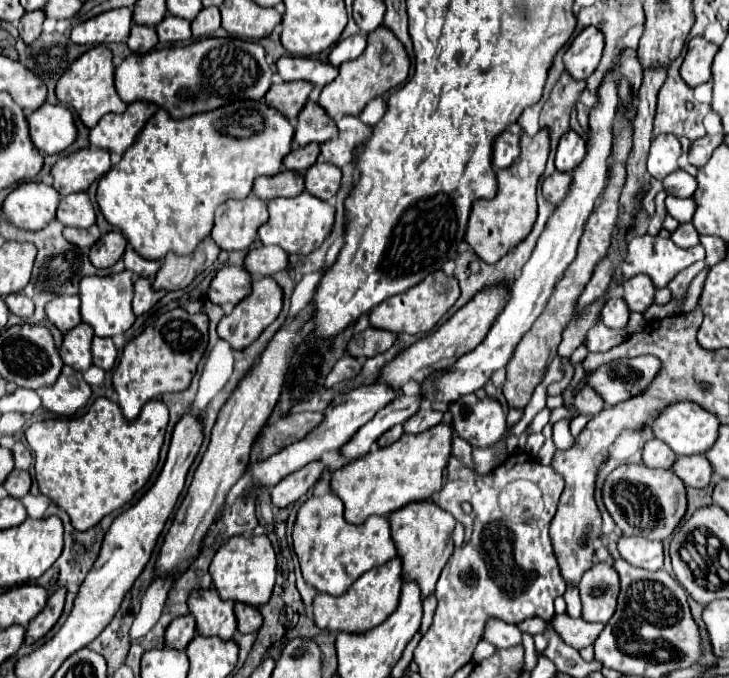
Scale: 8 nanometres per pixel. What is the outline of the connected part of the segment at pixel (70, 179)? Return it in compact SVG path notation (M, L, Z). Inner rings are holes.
M84 148L74 154L60 158L50 174L54 178L54 190L58 194L72 194L72 192L86 192L88 186L104 176L110 170L110 154L98 148Z

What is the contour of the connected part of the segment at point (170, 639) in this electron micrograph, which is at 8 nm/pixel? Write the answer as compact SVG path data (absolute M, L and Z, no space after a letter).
M192 614L178 616L166 628L166 646L176 648L176 650L186 650L188 642L194 638L194 634L196 634L194 616Z

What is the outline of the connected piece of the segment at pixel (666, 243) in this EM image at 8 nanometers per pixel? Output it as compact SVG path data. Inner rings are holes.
M634 236L628 242L628 256L622 264L622 274L624 278L632 278L636 274L646 274L652 278L656 288L664 288L678 272L682 272L684 268L688 268L690 264L704 260L704 248L702 244L692 246L692 248L678 248L674 246L674 242L670 238L660 238L660 236Z

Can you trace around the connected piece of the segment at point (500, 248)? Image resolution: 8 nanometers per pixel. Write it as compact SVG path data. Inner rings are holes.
M542 130L528 138L526 132L520 134L520 156L506 170L496 172L498 192L492 200L478 200L470 210L470 220L466 228L466 242L478 254L480 260L494 264L502 254L508 254L518 240L526 238L534 226L536 218L536 184L544 172L550 154L550 132Z

